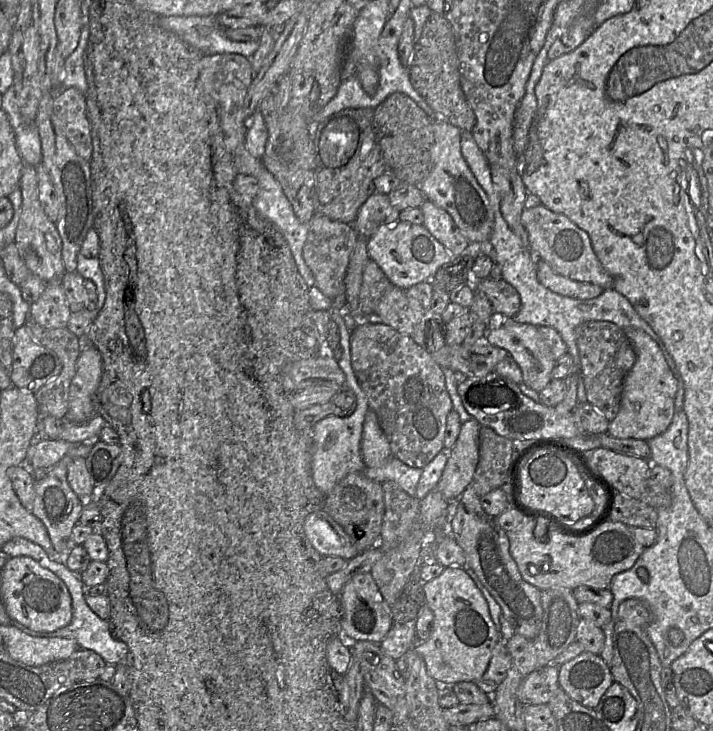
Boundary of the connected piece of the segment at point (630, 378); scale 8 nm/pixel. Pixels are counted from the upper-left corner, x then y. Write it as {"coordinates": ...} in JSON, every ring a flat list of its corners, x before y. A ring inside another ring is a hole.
{"coordinates":[[638,328,622,329,631,342,637,358,625,376,620,409,617,416,609,423,607,433,620,439,635,438,648,441,664,433,672,422,678,380,654,339]]}

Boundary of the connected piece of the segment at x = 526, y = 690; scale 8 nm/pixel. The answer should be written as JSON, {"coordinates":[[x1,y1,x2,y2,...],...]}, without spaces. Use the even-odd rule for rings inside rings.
{"coordinates":[[547,665,530,673,518,690,523,706,547,704,560,688,558,667]]}

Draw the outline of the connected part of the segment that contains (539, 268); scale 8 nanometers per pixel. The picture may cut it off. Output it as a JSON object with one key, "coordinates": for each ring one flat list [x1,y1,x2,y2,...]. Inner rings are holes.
{"coordinates":[[536,258,536,271,537,279,542,285,563,296,591,299,604,291,604,288,598,285,572,280,556,273,547,262,540,258]]}

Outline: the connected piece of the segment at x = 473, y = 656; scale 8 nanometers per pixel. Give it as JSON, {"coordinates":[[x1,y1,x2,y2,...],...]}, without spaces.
{"coordinates":[[461,566,444,568,440,576,423,583,422,587,425,604,432,610,434,619,430,638,424,643,416,643,414,649,425,661,428,675,441,685,476,683,487,670,493,649,502,639,493,623,484,596]]}

